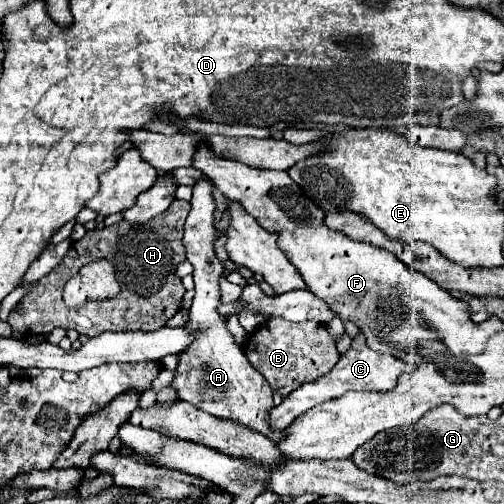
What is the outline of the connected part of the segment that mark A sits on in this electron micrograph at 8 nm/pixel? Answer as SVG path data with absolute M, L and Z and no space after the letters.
M209 177L197 179L193 185L193 199L191 199L191 211L185 223L185 235L183 235L183 245L187 249L187 259L195 267L193 279L195 279L195 297L193 305L189 309L189 321L185 329L193 333L193 343L177 353L177 367L175 367L175 377L171 383L171 389L177 393L181 401L189 401L197 409L217 415L217 417L227 417L227 419L237 419L255 431L267 435L269 439L277 441L283 437L281 431L271 431L267 425L267 411L273 407L273 397L271 397L271 385L259 373L249 359L245 357L243 349L235 341L235 337L227 329L227 319L219 313L221 305L221 287L219 279L225 273L223 263L215 255L215 241L221 235L215 227L215 197L213 197L213 181Z

